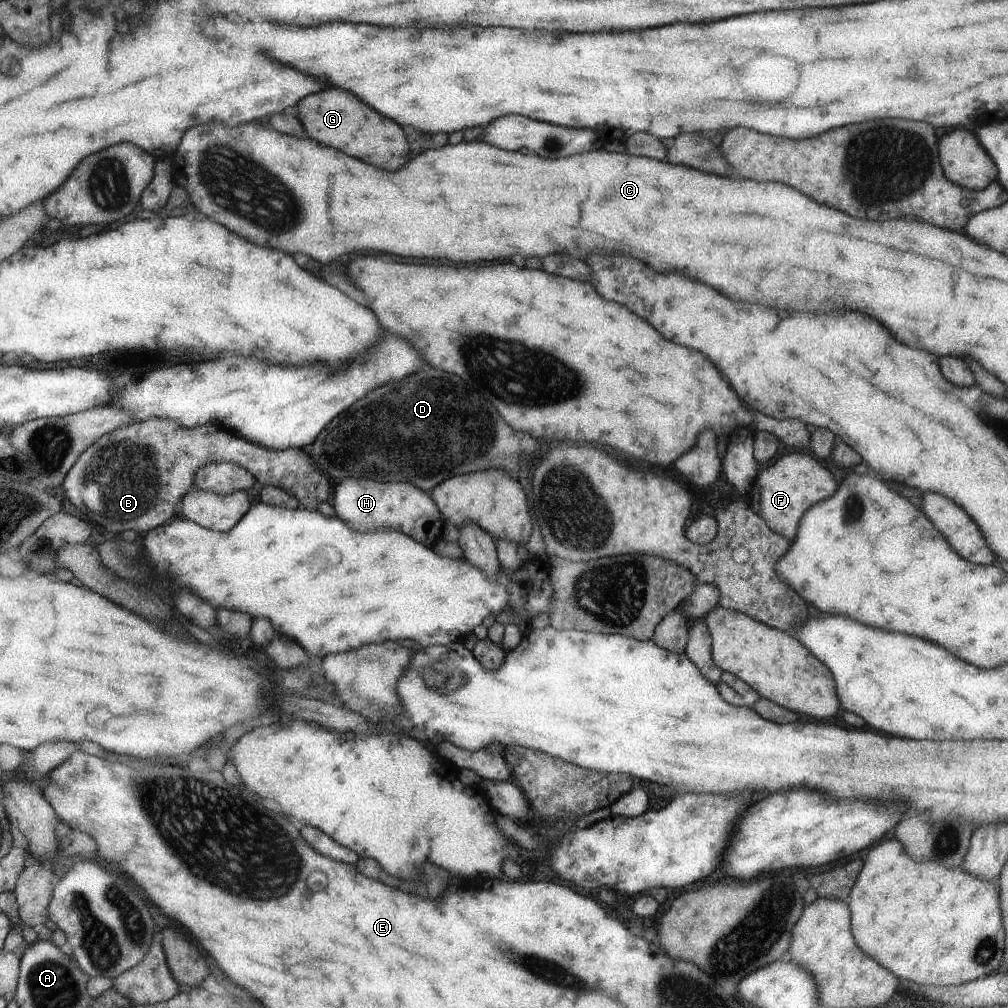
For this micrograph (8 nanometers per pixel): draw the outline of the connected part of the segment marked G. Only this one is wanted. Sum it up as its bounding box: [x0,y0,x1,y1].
[296,88,411,170]

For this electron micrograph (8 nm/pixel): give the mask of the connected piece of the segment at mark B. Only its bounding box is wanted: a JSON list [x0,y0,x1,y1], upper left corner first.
[62,418,331,532]

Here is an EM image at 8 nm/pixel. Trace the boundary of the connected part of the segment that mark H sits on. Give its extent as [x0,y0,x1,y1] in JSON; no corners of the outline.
[333,478,444,543]

